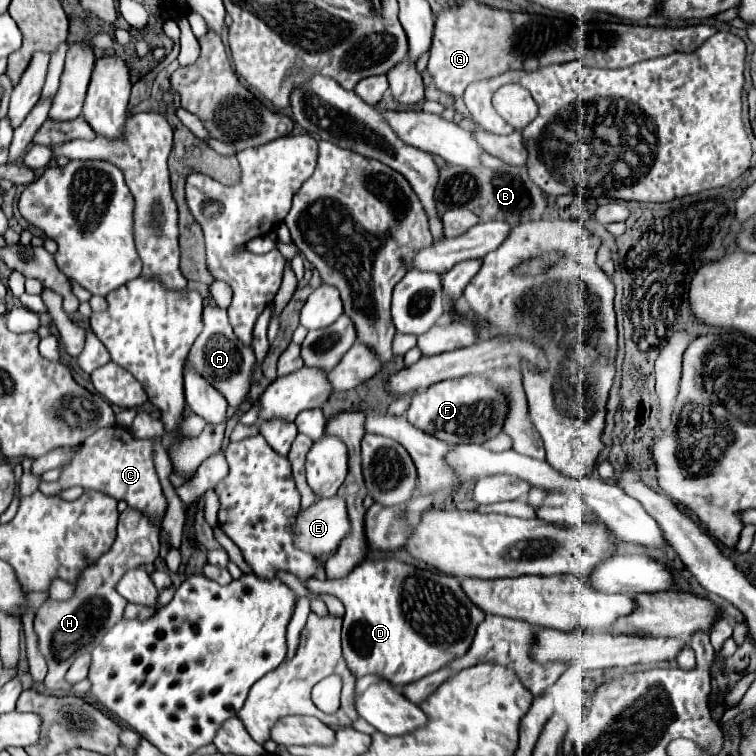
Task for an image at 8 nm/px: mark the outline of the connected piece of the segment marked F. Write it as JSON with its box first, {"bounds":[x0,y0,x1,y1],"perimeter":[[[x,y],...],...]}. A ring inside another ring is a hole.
{"bounds":[407,376,507,444],"perimeter":[[[463,376],[453,380],[443,380],[433,384],[431,388],[417,390],[411,398],[411,404],[407,408],[407,422],[415,428],[447,442],[447,444],[483,444],[485,440],[497,436],[501,432],[501,422],[505,420],[507,412],[507,400],[505,396],[483,376]]]}

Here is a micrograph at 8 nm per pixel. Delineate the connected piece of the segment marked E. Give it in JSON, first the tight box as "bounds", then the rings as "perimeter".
{"bounds":[293,496,349,558],"perimeter":[[[333,496],[299,510],[293,522],[293,544],[315,558],[329,556],[339,548],[339,542],[347,532],[349,518],[345,500]]]}

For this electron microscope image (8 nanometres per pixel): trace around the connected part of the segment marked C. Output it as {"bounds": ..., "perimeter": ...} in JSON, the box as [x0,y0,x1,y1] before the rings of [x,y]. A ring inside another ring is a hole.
{"bounds":[39,426,167,526],"perimeter":[[[121,426],[101,428],[93,436],[89,436],[81,444],[81,450],[73,456],[73,460],[63,466],[59,480],[41,482],[39,490],[47,496],[57,496],[59,492],[71,486],[83,486],[85,490],[101,490],[103,494],[109,494],[115,500],[125,500],[131,508],[149,516],[153,526],[159,526],[167,512],[167,500],[163,496],[161,484],[153,466],[153,442],[139,440]]]}

